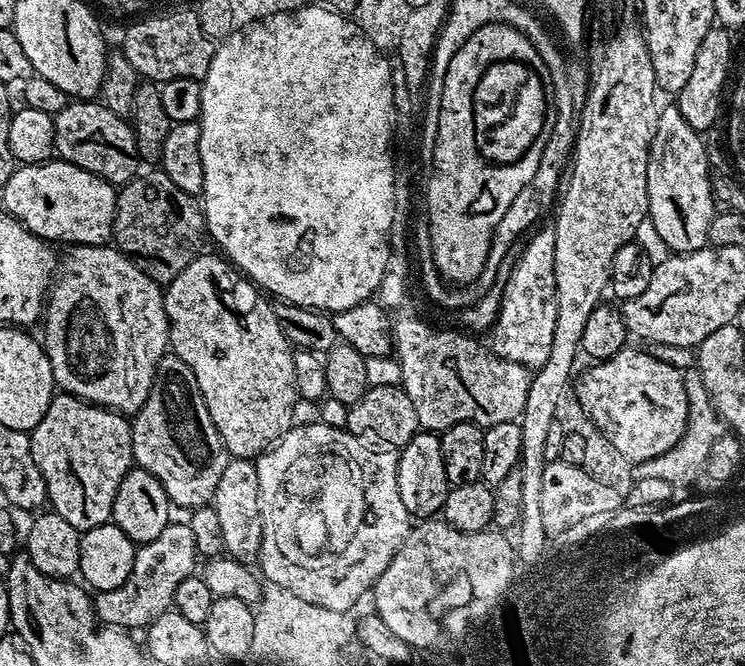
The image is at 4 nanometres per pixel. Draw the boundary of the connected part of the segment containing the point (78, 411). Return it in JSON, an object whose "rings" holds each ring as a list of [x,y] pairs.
{"rings":[[[56,394],[30,435],[34,462],[42,470],[51,511],[81,530],[109,523],[114,494],[118,494],[122,478],[134,464],[129,417],[76,396]]]}

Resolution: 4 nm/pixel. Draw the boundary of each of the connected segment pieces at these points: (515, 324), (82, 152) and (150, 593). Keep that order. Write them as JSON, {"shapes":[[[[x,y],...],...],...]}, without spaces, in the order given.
{"shapes":[[[[546,226],[532,241],[525,243],[524,252],[506,282],[504,296],[500,300],[500,312],[490,332],[492,353],[503,360],[524,364],[529,370],[542,367],[546,358],[550,358],[550,346],[554,342],[554,318],[558,318],[554,290],[554,227]]],[[[92,98],[73,99],[54,116],[54,146],[59,159],[93,172],[113,186],[123,186],[133,180],[142,164],[133,125]]],[[[186,522],[168,523],[166,530],[162,530],[156,540],[137,547],[130,578],[126,578],[122,586],[95,593],[96,616],[100,623],[125,630],[147,629],[154,618],[158,618],[158,614],[173,607],[178,586],[197,571],[196,560],[198,561],[198,553],[190,526]]]]}

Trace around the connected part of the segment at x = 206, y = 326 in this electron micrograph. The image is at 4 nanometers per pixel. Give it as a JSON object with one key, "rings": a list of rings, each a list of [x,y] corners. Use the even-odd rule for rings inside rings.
{"rings":[[[204,255],[195,256],[190,266],[186,266],[186,270],[182,270],[182,274],[178,274],[178,278],[174,278],[164,288],[170,352],[182,358],[182,362],[194,370],[198,390],[202,390],[202,398],[206,402],[206,410],[210,410],[210,418],[229,457],[252,460],[261,452],[267,452],[293,427],[292,415],[298,405],[292,357],[294,348],[286,338],[285,327],[276,317],[276,309],[269,297],[251,280],[241,278],[237,269],[223,255]]]}

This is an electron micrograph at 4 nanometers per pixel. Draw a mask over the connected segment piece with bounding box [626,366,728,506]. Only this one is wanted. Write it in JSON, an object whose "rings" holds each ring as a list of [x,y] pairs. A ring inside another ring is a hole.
{"rings":[[[693,366],[684,370],[683,373],[683,385],[687,398],[686,430],[682,438],[670,450],[659,455],[658,458],[644,460],[631,467],[632,489],[626,496],[631,505],[673,504],[689,499],[690,490],[693,491],[697,478],[703,475],[706,459],[710,456],[714,442],[727,433],[727,424],[717,414],[717,408],[713,400],[709,398],[709,391],[706,390],[706,384],[699,368]]]}

